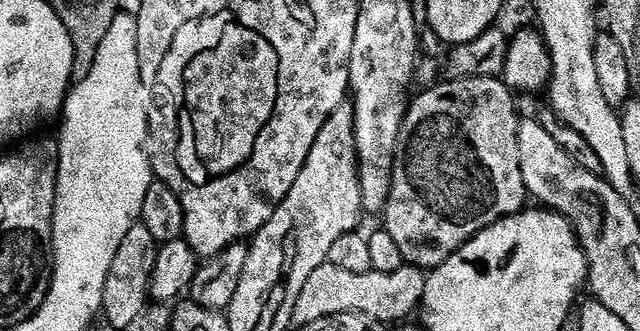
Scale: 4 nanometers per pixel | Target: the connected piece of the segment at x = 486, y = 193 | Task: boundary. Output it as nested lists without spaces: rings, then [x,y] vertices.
[[[501,77],[442,80],[421,92],[415,102],[413,99],[409,103],[402,119],[394,183],[384,211],[384,231],[395,240],[409,265],[433,268],[444,264],[465,242],[501,218],[521,214],[528,195],[518,159],[520,115],[514,111],[515,95]]]

